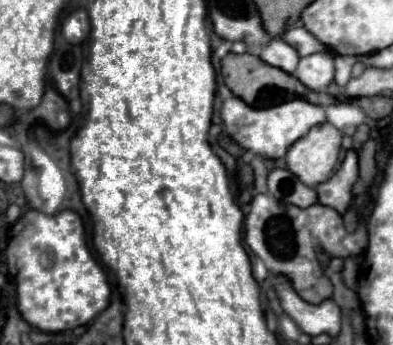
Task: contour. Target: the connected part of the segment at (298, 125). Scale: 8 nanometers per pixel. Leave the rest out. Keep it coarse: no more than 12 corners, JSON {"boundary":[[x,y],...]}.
{"boundary":[[293,99],[251,109],[223,103],[225,131],[267,159],[311,127],[327,121],[325,107]]}

